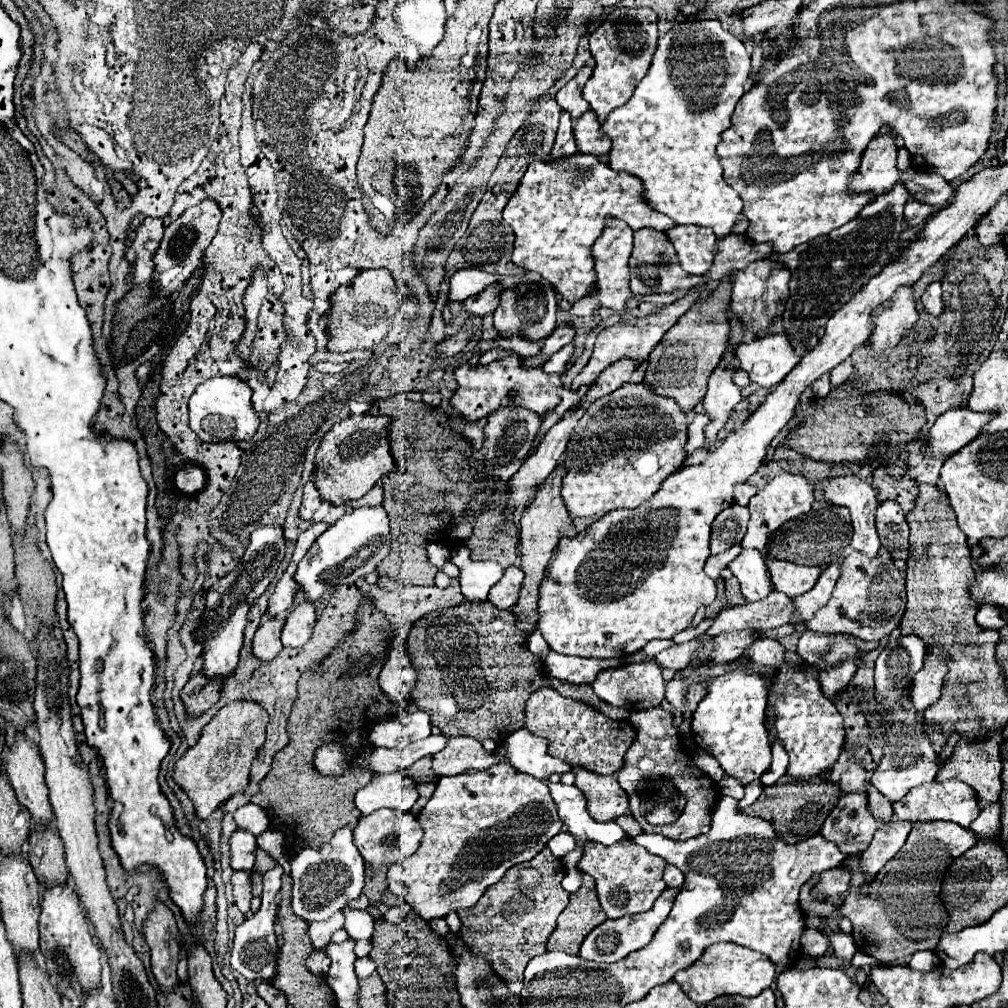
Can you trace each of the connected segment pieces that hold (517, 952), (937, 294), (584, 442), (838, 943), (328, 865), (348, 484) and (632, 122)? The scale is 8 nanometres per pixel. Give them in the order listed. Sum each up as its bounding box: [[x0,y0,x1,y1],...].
[[456,847,568,983],[922,281,944,317],[562,383,688,517],[830,931,856,961],[290,827,364,921],[314,415,396,505],[602,21,750,237]]

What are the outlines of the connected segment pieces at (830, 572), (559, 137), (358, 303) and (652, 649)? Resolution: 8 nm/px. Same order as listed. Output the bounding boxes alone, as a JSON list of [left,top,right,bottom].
[[792,559,844,623],[552,111,578,159],[326,269,402,353],[642,641,676,655]]

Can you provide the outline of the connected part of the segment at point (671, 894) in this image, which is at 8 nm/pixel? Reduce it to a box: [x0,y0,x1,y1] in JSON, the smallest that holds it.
[578,887,682,963]

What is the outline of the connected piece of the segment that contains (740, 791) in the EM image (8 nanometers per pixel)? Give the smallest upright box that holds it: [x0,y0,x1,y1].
[718,779,744,799]

